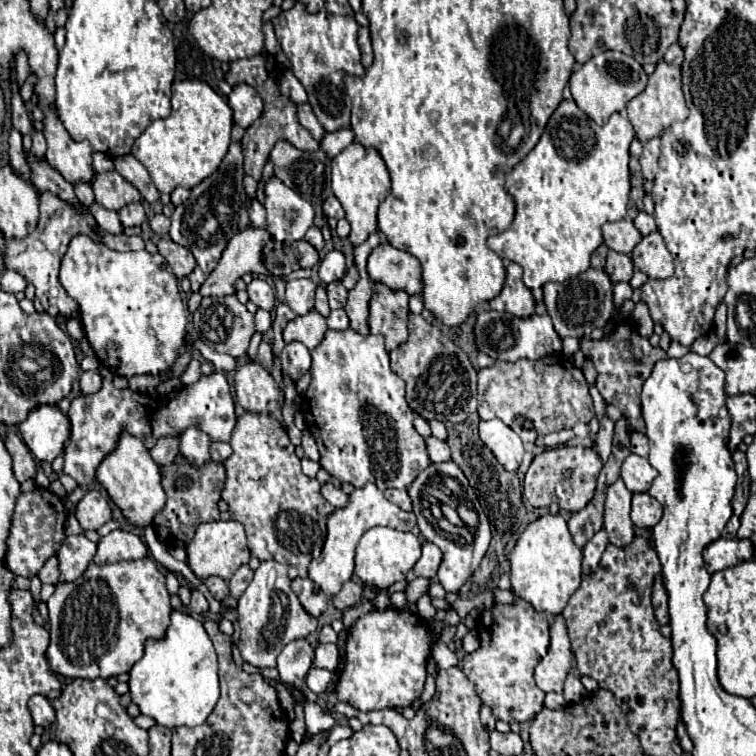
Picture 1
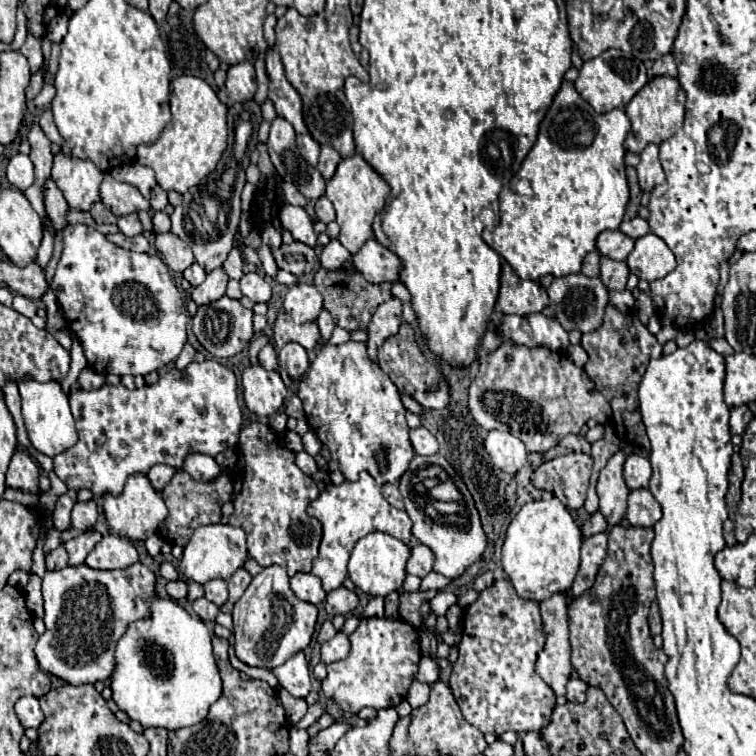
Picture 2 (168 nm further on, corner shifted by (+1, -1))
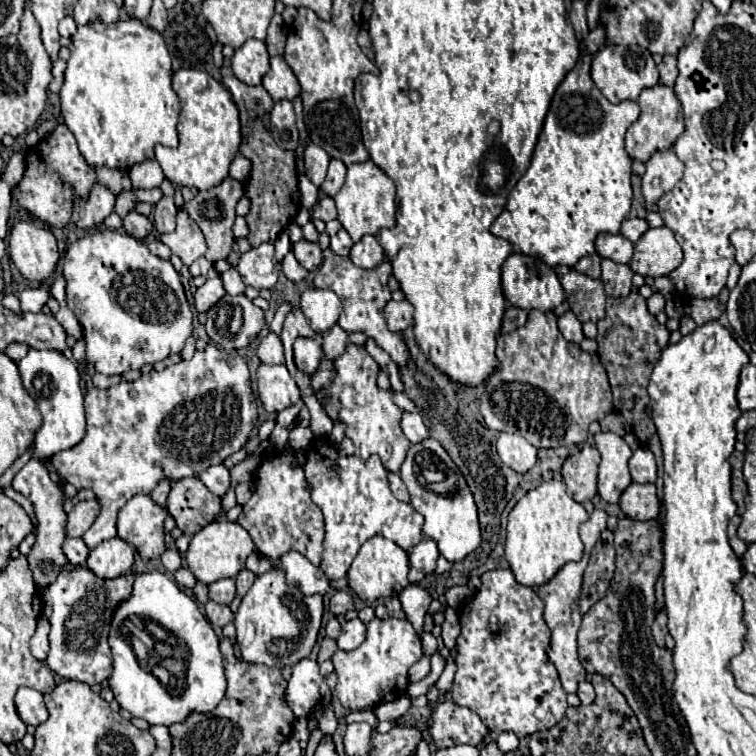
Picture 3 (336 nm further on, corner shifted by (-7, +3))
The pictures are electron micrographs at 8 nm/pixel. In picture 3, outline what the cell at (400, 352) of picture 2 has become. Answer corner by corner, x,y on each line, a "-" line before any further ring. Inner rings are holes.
327,248
327,250
323,250
323,264
315,274
313,286
320,288
324,282
327,286
331,286
331,290
343,300
343,314
339,318
339,326
347,334
353,334
353,332
367,334
393,358
393,362
403,366
409,360
409,350
405,350
405,342
403,342
401,332
391,332
387,328
383,316
385,305
392,299
392,293
387,288
389,276
391,276
391,264
387,260
383,260
381,264
377,264
371,270
363,270
363,268
353,266
353,262
349,262
347,256
337,256
335,252
331,252
331,248

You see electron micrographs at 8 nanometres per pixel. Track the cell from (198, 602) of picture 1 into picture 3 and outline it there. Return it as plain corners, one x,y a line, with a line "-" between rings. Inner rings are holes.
209,600
205,604
205,616
207,620
217,628
221,630
225,624
229,624
233,620
233,612
229,610
229,606
223,606
223,604
217,604
213,600

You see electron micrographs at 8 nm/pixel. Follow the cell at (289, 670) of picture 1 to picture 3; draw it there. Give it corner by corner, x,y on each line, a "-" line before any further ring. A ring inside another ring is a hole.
303,658
293,666
293,676
287,682
283,700
297,718
309,718
319,706
321,680
319,666
311,658

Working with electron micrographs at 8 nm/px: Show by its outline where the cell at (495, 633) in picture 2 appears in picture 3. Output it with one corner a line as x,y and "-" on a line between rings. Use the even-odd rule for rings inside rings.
491,570
481,576
481,588
473,600
461,610
461,634
457,638
457,672
453,682
453,702
477,712
493,732
513,732
517,738
531,736
539,730
555,726
567,710
567,692
561,686
555,666
547,658
551,630
543,620
543,600
529,586
515,580
511,570

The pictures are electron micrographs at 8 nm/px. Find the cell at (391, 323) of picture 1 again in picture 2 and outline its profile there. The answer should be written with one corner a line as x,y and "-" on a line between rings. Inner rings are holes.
391,298
389,302
383,302
371,322
369,322
369,328
367,328
367,352
369,352
369,358
371,360
377,360
377,350
379,346
393,334
397,334
399,326
401,326
401,306
403,302
399,298

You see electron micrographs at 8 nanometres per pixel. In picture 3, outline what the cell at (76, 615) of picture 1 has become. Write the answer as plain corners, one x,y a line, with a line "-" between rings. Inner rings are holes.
65,566
59,578
43,594
43,614
51,622
49,642
51,650
47,666
65,680
77,680
85,684
101,684
113,672
111,652
107,644
107,632
111,614
121,598
129,596
133,574
125,574
113,580
97,578
89,568

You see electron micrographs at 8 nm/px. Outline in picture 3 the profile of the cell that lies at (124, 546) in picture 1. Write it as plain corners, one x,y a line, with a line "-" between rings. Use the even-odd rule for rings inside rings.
111,538
101,542
89,552
87,568
97,578
119,578
131,572
135,560
135,550
121,538

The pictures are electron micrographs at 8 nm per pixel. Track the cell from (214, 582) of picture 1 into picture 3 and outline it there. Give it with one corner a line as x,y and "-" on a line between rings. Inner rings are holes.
223,578
209,584
209,598
217,604
231,604
235,598
235,578

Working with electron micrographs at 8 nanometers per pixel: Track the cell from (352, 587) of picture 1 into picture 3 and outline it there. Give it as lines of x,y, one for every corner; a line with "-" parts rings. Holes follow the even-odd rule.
335,592
333,598
331,598
331,602
329,602
329,608
331,608
331,612
335,616
343,616
345,612
349,612
349,610
355,608
353,606
353,596
349,592

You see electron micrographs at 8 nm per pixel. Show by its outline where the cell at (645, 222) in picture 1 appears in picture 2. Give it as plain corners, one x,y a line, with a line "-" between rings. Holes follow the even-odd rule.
635,216
633,220
625,220
625,222
621,224
621,228
619,228
619,230
621,230
621,232
625,232
629,238
637,240
637,238
641,238
641,236
649,234
649,224
647,224
647,220
645,220
645,218

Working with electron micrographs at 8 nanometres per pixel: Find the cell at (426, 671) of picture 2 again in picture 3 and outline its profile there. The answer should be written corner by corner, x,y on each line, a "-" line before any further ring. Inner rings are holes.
423,656
419,662
415,662
411,668
409,668
409,680
411,682
419,682
421,678
425,678
429,674
429,658

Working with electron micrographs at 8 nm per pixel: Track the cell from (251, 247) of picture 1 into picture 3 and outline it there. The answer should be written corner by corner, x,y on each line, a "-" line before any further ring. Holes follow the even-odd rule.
221,278
207,280
201,288
195,292
195,308
197,312
207,312
213,304
219,302
219,298
225,296
225,288
221,284

